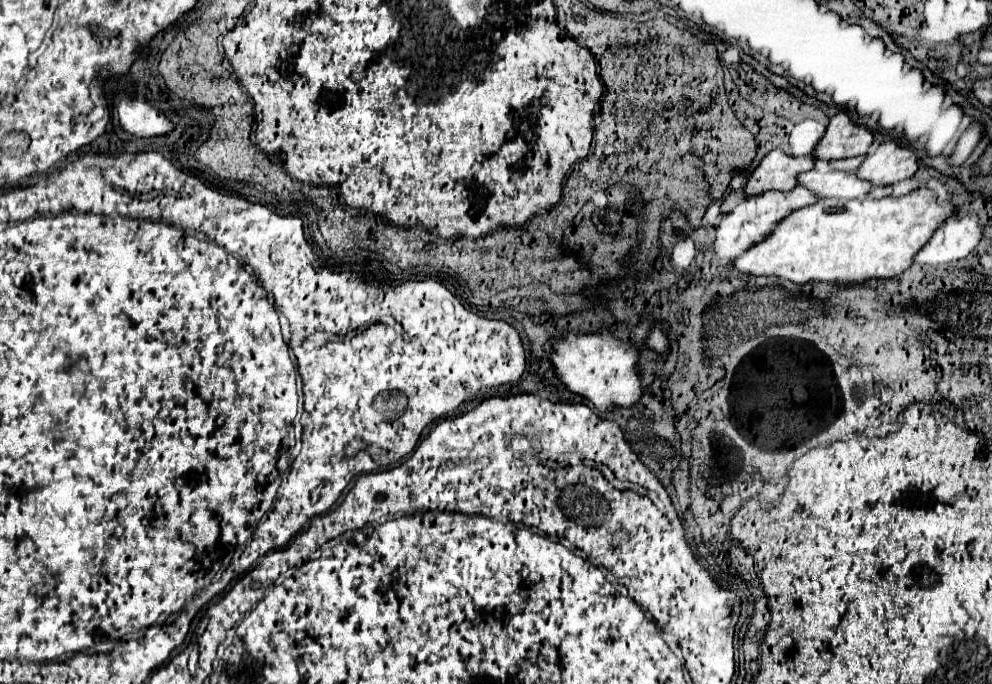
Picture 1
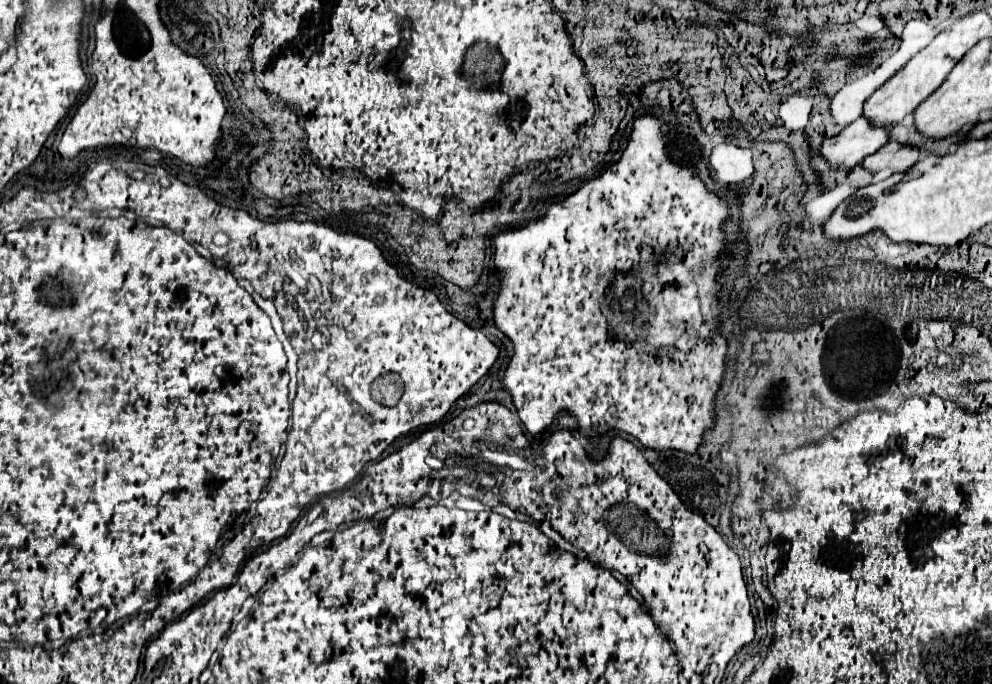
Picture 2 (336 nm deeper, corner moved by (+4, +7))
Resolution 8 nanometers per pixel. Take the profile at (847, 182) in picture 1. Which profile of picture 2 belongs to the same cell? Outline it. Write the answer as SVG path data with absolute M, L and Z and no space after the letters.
M886 143L882 149L872 153L870 157L864 159L864 169L866 171L882 171L882 169L892 169L892 171L906 171L910 169L916 161L920 159L918 147L912 147L908 143Z

